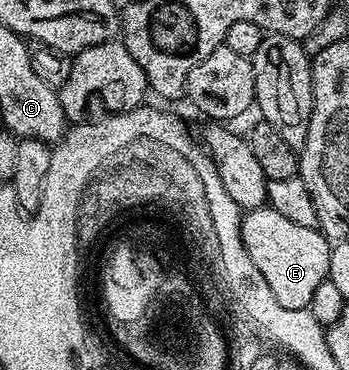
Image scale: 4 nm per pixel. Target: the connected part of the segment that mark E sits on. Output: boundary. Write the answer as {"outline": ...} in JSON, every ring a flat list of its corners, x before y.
{"outline":[[270,207,252,209,242,214,241,239,257,271,265,275,265,283,269,283,269,291,273,291,277,303,281,303,281,307,306,310,313,299,313,291,317,291,317,287,327,280,332,242,319,229,292,223]]}

